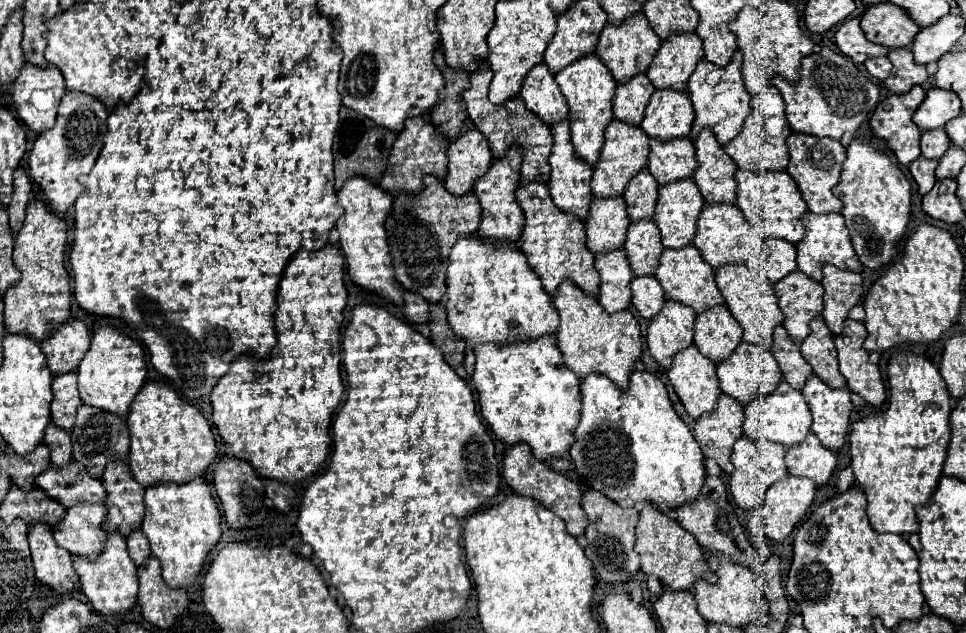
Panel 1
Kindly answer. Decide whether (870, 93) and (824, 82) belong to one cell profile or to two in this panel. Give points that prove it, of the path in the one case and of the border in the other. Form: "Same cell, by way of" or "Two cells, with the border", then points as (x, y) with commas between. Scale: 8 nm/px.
Same cell, by way of (872, 89)

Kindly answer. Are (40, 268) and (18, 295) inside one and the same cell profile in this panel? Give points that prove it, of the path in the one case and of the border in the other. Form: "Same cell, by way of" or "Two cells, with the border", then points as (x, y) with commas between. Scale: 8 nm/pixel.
Same cell, by way of (25, 280)

